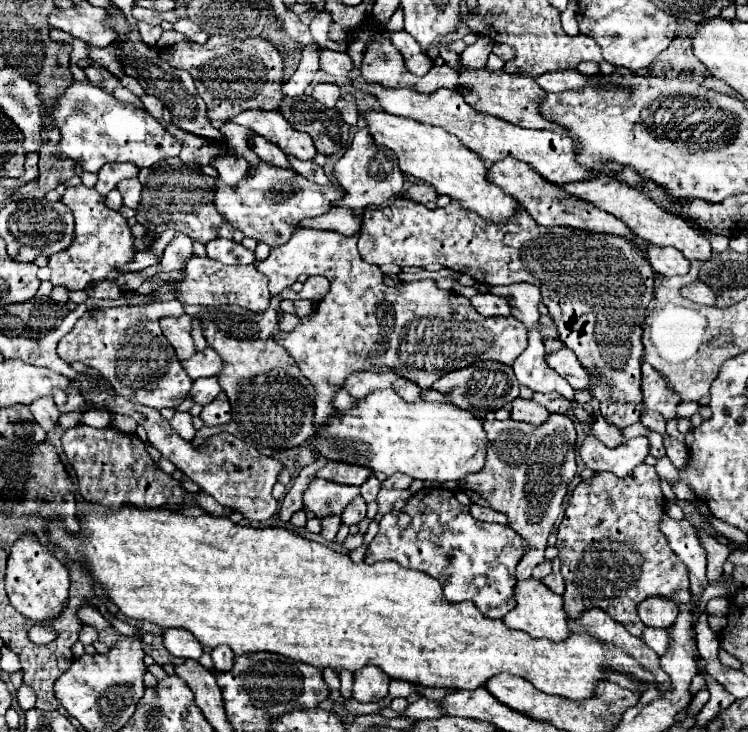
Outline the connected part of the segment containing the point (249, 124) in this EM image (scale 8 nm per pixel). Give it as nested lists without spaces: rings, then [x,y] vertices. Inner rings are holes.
[[[248,110],[238,116],[232,116],[230,120],[264,136],[268,142],[276,144],[280,150],[284,150],[290,156],[296,156],[298,160],[312,160],[316,156],[316,148],[312,144],[312,138],[304,132],[294,130],[284,120],[284,116],[280,116],[280,112]]]

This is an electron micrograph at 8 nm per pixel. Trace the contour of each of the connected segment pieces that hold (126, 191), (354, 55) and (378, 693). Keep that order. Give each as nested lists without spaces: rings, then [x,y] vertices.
[[[138,178],[132,180],[120,180],[120,184],[116,184],[116,188],[120,190],[122,198],[124,198],[124,206],[128,208],[138,208],[140,206],[140,194],[142,194],[142,184]]]
[[[360,40],[360,42],[354,42],[354,44],[348,48],[348,56],[354,60],[354,66],[356,66],[356,68],[361,67],[363,52],[367,48],[368,46],[364,40]]]
[[[376,666],[360,668],[354,674],[352,698],[358,702],[378,702],[384,696],[388,696],[388,684],[390,684],[390,678],[384,676],[380,668]]]

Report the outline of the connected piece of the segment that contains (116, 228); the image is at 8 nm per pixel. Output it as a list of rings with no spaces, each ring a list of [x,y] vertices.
[[[82,184],[66,188],[62,202],[74,214],[76,234],[70,248],[48,258],[48,268],[52,270],[52,286],[62,286],[66,290],[84,290],[88,284],[94,284],[98,280],[116,280],[120,276],[116,264],[130,262],[134,258],[134,238],[126,218],[120,212],[110,210],[104,204],[104,196],[100,196],[94,188],[86,188]]]

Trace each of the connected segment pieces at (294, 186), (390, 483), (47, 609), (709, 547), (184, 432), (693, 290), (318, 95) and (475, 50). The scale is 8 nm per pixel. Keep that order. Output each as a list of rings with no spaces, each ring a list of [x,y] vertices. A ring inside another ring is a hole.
[[[260,162],[250,166],[248,176],[240,180],[236,188],[224,184],[218,178],[214,204],[216,204],[216,210],[232,224],[234,230],[242,230],[244,236],[274,248],[284,244],[290,238],[290,234],[296,232],[298,224],[304,218],[316,218],[328,212],[342,196],[344,192],[340,192],[336,184],[320,186],[316,182],[306,180],[304,176],[298,176],[288,168],[276,168],[272,164]]]
[[[396,474],[396,476],[390,476],[386,482],[382,482],[384,488],[398,488],[398,490],[406,490],[410,488],[412,484],[412,476],[404,476],[404,474]]]
[[[32,532],[20,534],[12,544],[6,568],[6,594],[10,604],[30,620],[46,622],[62,614],[62,604],[68,600],[70,572],[62,560],[54,556],[52,550],[42,546]]]
[[[696,528],[696,532],[700,532],[700,544],[704,544],[704,550],[708,552],[708,568],[706,568],[706,576],[710,582],[716,582],[722,578],[724,570],[722,570],[722,564],[728,560],[732,548],[718,542],[718,538],[714,538],[712,534]]]
[[[176,412],[174,416],[172,416],[172,420],[170,420],[170,424],[172,424],[172,428],[184,438],[184,440],[192,440],[194,438],[194,434],[196,434],[196,430],[194,430],[194,426],[192,426],[192,416],[188,414],[188,412]]]
[[[700,280],[688,284],[682,288],[682,294],[686,298],[690,298],[692,302],[700,302],[700,304],[706,304],[706,306],[712,306],[714,304],[714,292]]]
[[[318,84],[318,86],[314,86],[312,96],[322,106],[330,106],[332,108],[336,104],[336,100],[340,98],[340,88],[336,84]]]
[[[480,36],[476,40],[476,44],[472,44],[472,46],[466,48],[462,64],[466,68],[482,68],[482,66],[486,66],[488,56],[492,52],[492,46],[494,46],[494,42],[490,40],[490,36]]]

